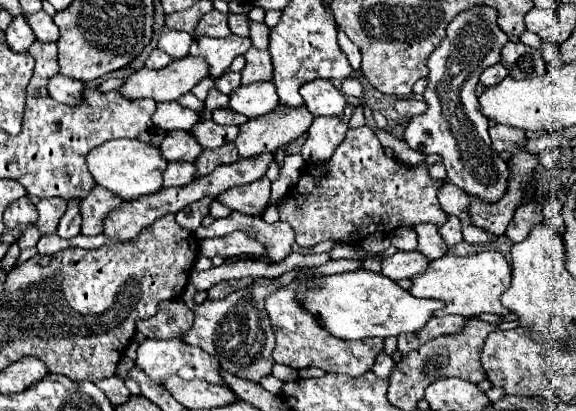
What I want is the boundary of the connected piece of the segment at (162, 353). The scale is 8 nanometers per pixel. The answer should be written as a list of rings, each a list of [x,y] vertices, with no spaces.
[[[147,338],[137,348],[135,364],[137,364],[137,368],[141,368],[159,386],[163,386],[163,382],[169,376],[179,376],[183,380],[205,380],[205,382],[211,382],[211,384],[225,384],[225,380],[221,376],[221,364],[219,364],[217,356],[209,356],[207,352],[201,352],[201,348],[189,346],[189,344],[181,342],[181,340]]]

